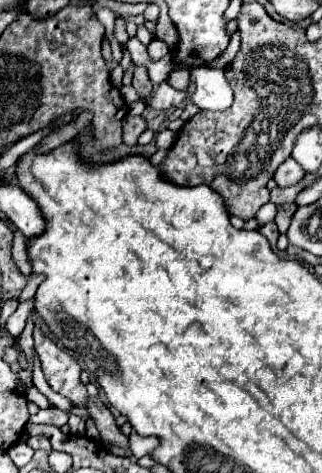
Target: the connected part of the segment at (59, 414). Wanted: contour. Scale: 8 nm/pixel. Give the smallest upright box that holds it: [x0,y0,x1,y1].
[31,406,69,428]

